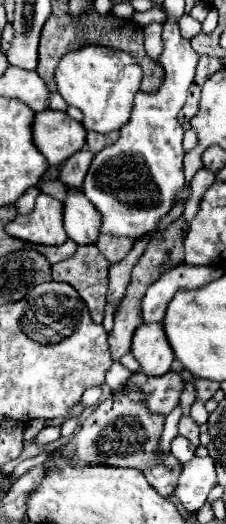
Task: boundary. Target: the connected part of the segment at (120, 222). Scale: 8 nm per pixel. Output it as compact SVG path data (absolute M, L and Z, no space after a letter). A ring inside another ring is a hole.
M164 23L162 41L164 51L158 63L166 71L164 83L156 93L136 93L132 117L120 129L120 139L94 155L82 185L86 197L102 213L102 233L140 239L158 231L158 223L170 213L180 199L180 189L184 189L184 131L178 123L178 113L186 103L200 55L192 49L190 41L182 39L178 23Z

